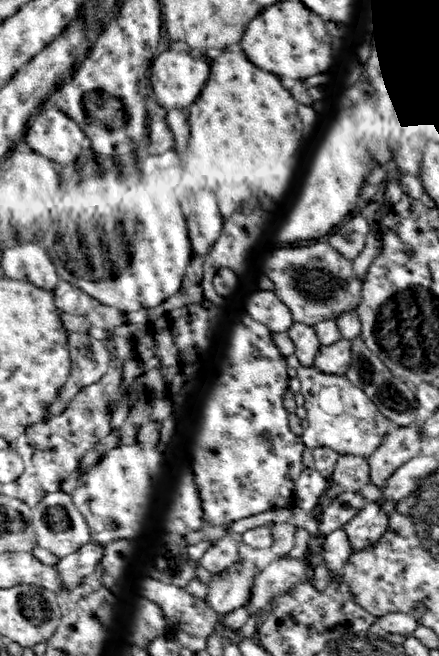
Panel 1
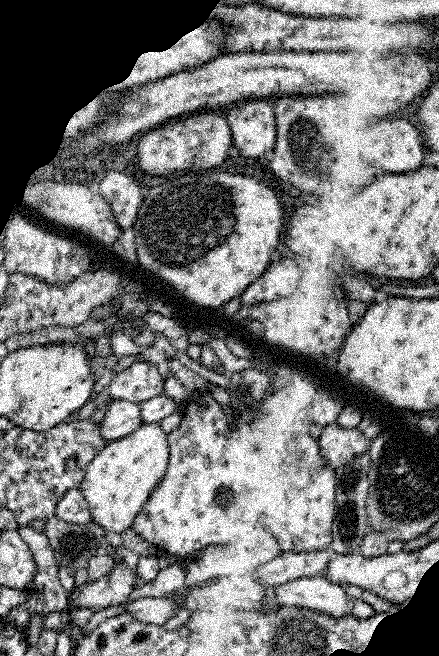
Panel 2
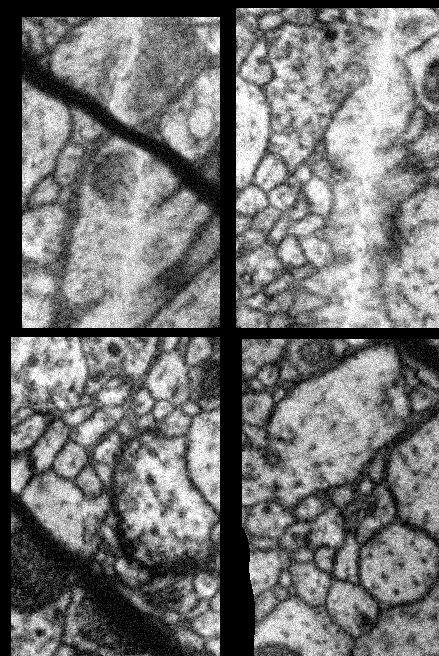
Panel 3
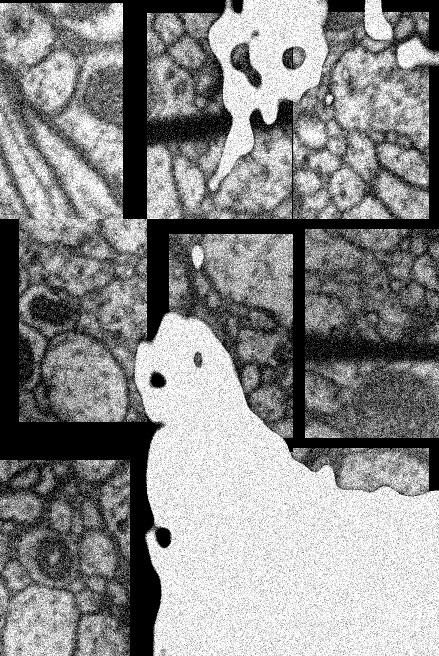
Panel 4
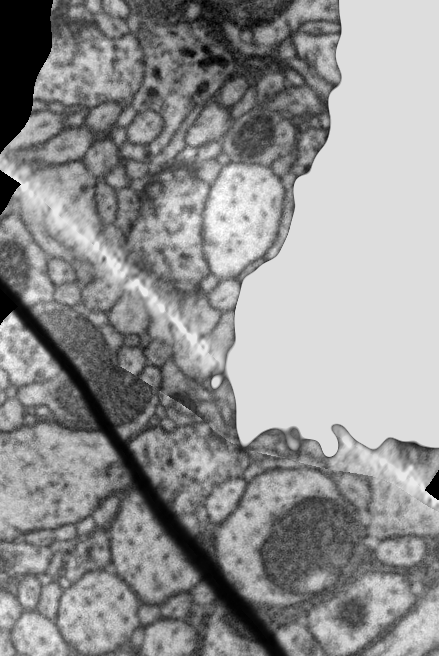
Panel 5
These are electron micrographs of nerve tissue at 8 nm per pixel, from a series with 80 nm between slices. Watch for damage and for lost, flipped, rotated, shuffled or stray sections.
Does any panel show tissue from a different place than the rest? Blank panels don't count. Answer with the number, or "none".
none

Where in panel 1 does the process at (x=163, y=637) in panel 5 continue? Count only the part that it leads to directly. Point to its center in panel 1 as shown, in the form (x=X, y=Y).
(x=174, y=79)

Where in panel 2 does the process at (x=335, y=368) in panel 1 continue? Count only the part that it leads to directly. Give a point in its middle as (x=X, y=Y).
(x=340, y=445)

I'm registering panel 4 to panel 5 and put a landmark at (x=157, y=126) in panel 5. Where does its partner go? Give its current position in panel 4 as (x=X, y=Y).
(x=305, y=131)

